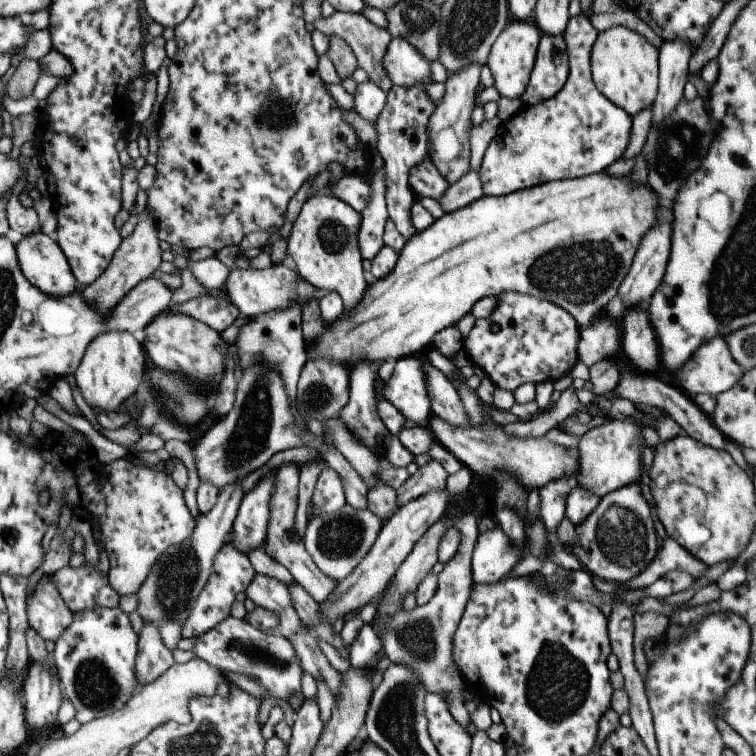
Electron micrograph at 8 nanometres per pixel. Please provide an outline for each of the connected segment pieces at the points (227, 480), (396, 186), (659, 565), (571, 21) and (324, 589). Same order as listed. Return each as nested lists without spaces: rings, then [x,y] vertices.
[[[260,361],[242,370],[241,379],[238,380],[236,384],[234,402],[231,410],[226,415],[223,415],[221,420],[219,420],[219,418],[216,419],[215,422],[213,422],[199,437],[197,436],[194,443],[191,444],[193,462],[198,479],[201,483],[207,483],[214,486],[218,492],[222,488],[242,480],[244,476],[252,473],[255,469],[261,468],[273,454],[285,449],[300,446],[315,449],[320,454],[323,464],[339,475],[344,492],[344,499],[349,506],[356,509],[366,508],[367,486],[362,481],[358,472],[351,468],[349,462],[343,458],[343,455],[337,449],[324,444],[323,436],[314,437],[307,428],[304,429],[300,427],[294,421],[294,416],[290,413],[288,407],[288,398],[285,394],[283,381],[279,373]]]
[[[415,83],[410,87],[393,85],[386,92],[385,104],[373,122],[376,132],[375,152],[382,158],[386,211],[397,232],[405,240],[415,232],[410,225],[409,213],[413,201],[417,200],[408,183],[408,172],[415,163],[427,157],[426,124],[435,107],[420,84]]]
[[[667,537],[663,542],[659,542],[658,553],[655,558],[625,584],[629,590],[644,589],[661,575],[672,570],[686,572],[697,579],[703,572],[706,572],[707,566],[684,548],[681,548],[677,541]]]
[[[583,14],[569,17],[561,36],[568,56],[568,71],[563,86],[551,98],[534,105],[522,107],[506,121],[502,122],[484,150],[478,177],[482,194],[498,197],[524,188],[534,187],[549,181],[584,177],[604,171],[622,156],[631,134],[631,117],[595,88],[590,75],[589,53],[597,31]]]
[[[283,464],[274,474],[273,486],[268,500],[268,517],[266,522],[266,535],[264,552],[275,562],[279,562],[291,574],[294,582],[302,586],[317,604],[323,602],[336,585],[335,581],[328,579],[314,565],[313,559],[305,550],[302,538],[293,534],[293,517],[295,516],[296,496],[298,486],[298,469],[296,464]]]

